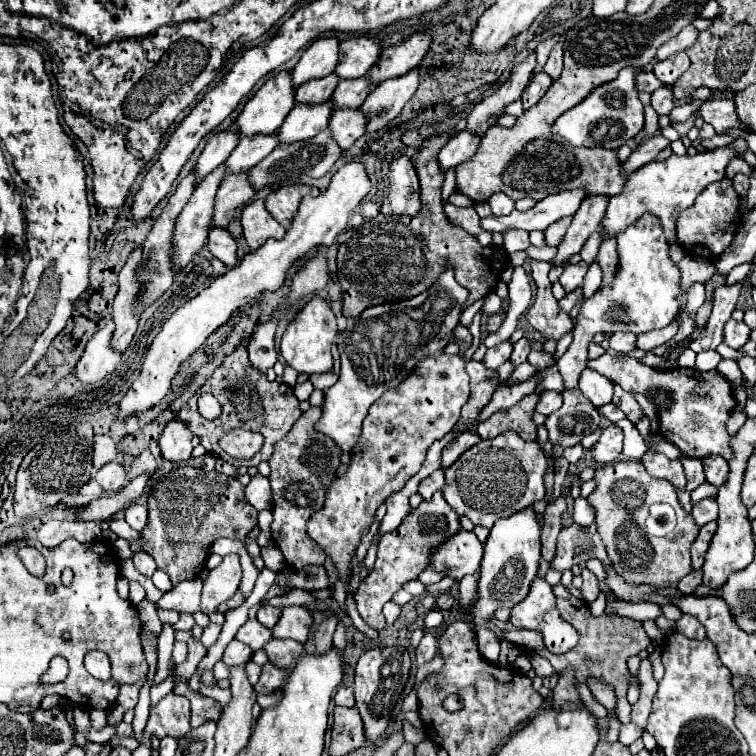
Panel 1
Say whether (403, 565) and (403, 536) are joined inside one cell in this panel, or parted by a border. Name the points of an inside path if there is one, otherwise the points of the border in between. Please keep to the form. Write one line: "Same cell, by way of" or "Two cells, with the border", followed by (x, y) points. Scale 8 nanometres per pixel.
Same cell, by way of (404, 551)

